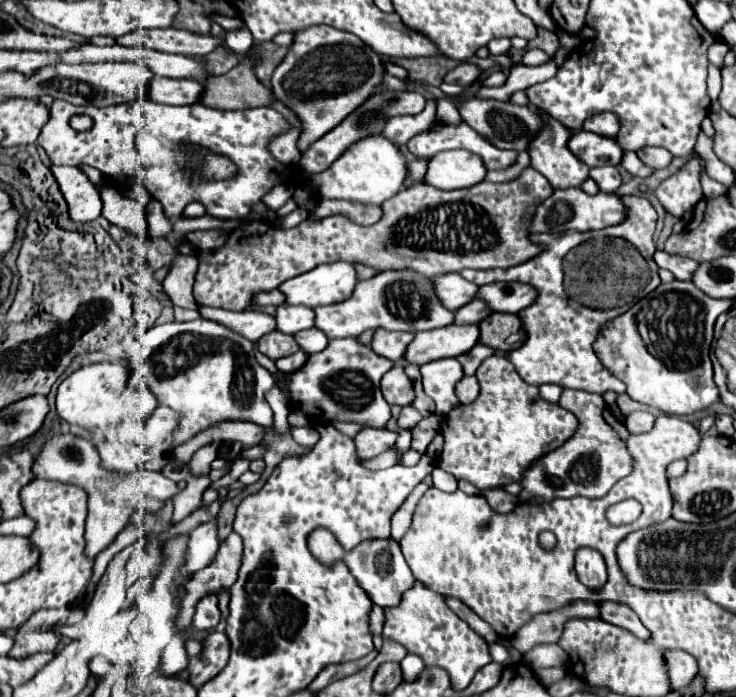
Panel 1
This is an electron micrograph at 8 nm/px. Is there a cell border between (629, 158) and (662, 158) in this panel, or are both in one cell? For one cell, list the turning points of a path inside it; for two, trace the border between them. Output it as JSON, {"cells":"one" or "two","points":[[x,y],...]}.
{"cells":"two","points":[[637,153],[639,160],[642,160],[645,166],[651,167],[654,171]]}

